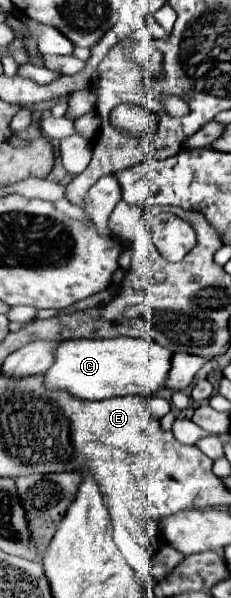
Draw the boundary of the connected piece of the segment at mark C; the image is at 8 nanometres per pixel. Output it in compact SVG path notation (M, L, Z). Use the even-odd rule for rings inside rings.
M146 338L112 340L64 340L56 348L56 360L46 376L46 386L66 390L76 398L104 400L114 396L152 396L166 384L172 364L172 352Z

